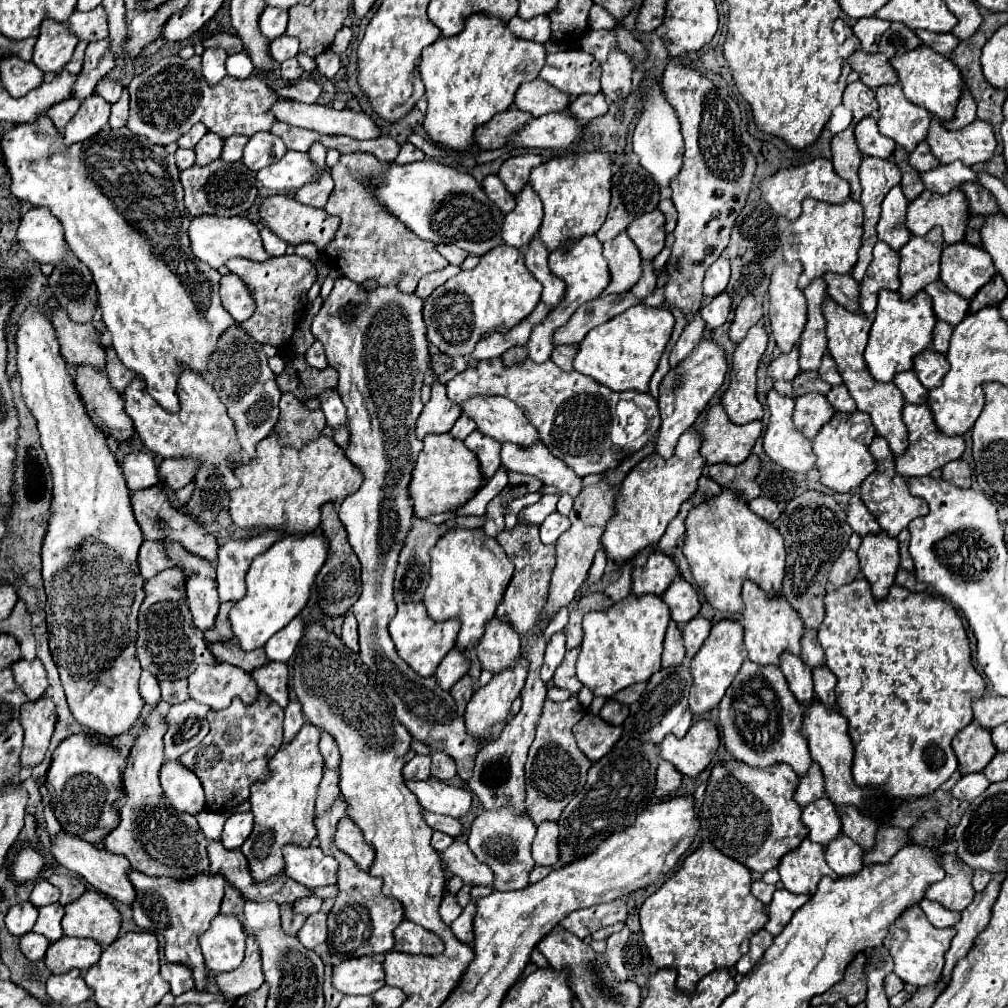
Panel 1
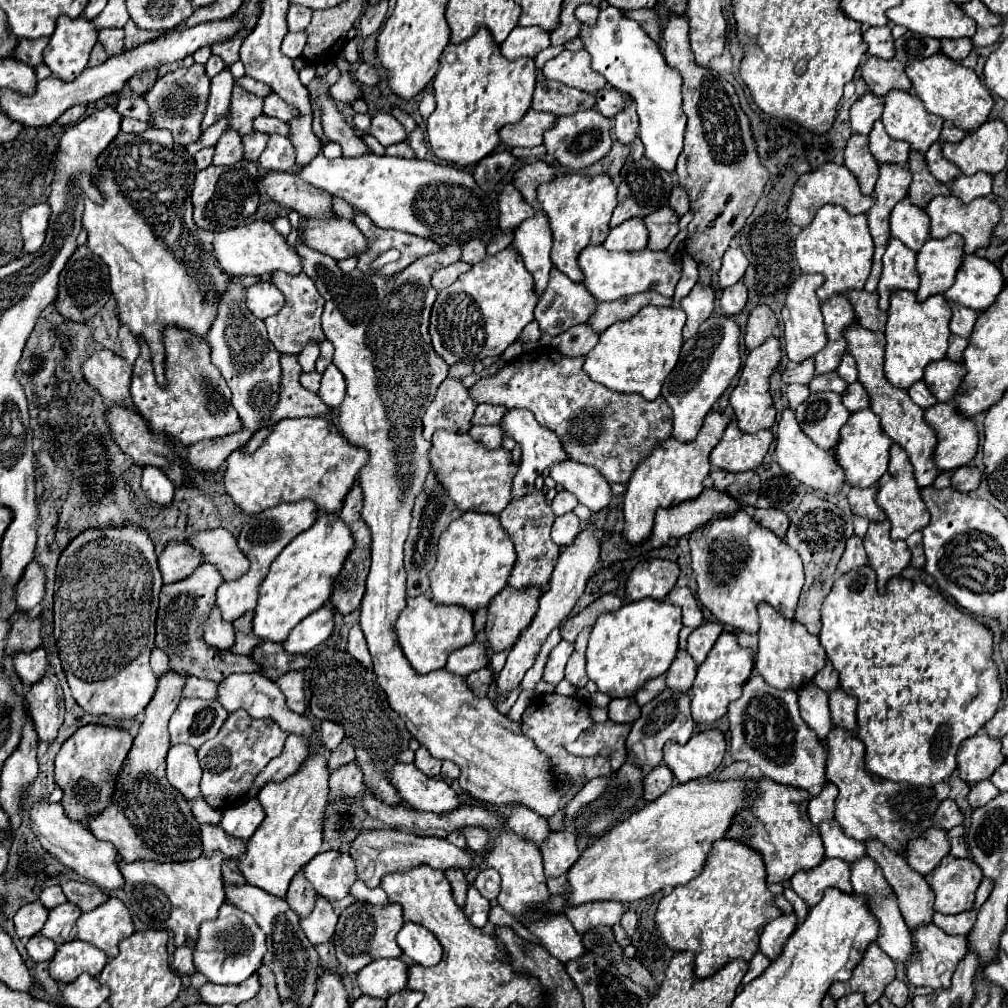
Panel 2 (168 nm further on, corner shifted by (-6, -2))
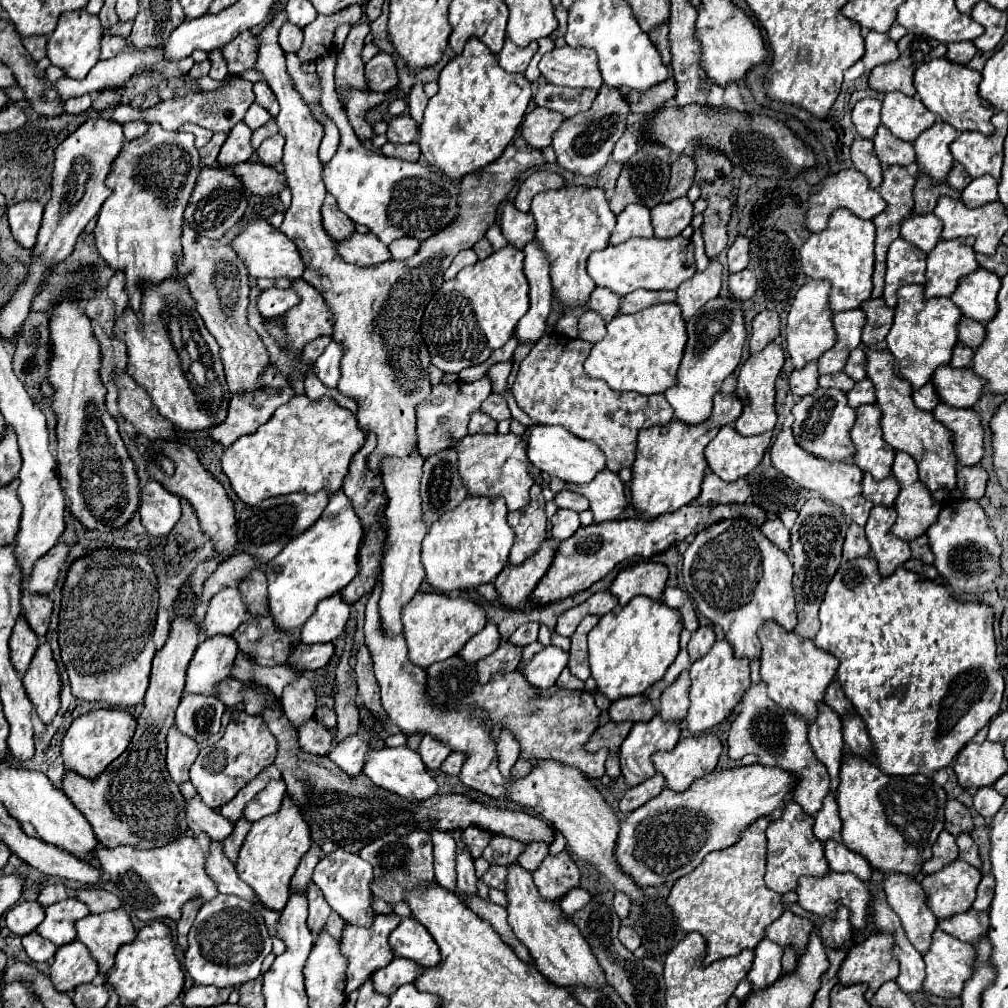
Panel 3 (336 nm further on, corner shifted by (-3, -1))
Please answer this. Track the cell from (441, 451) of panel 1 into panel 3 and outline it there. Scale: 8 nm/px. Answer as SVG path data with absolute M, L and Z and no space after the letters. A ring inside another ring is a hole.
M475 434L465 436L453 446L459 454L459 474L469 494L487 494L487 496L503 496L507 500L507 510L515 512L529 504L529 488L535 484L529 468L531 462L527 458L527 436L509 434Z

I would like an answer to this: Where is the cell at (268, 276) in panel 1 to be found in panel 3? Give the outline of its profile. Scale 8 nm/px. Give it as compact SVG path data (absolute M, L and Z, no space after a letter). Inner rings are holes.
M295 280L293 290L297 290L301 296L301 304L283 314L283 328L269 324L269 332L273 332L277 340L287 342L293 346L293 350L301 352L309 340L319 336L333 336L333 314L329 312L325 298L305 280Z

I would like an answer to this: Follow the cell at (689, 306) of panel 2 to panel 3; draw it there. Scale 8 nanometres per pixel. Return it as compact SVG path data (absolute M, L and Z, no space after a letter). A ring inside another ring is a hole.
M709 258L709 266L703 272L693 274L677 288L677 304L683 310L683 318L689 320L707 300L715 298L721 290L723 266L717 258Z

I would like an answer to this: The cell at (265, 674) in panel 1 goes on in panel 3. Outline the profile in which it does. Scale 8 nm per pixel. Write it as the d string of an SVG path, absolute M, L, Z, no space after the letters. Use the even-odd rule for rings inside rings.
M301 676L299 680L295 680L293 684L289 684L281 696L281 706L285 716L297 726L297 724L305 724L305 720L313 718L315 712L315 690L313 690L313 682L309 686L309 680L305 676Z

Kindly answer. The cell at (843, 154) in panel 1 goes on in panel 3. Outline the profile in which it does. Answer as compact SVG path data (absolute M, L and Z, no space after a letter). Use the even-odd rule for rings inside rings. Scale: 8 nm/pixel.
M857 138L851 146L851 160L853 160L853 166L869 178L871 188L879 188L883 168L881 168L881 162L877 160L873 142L865 138Z

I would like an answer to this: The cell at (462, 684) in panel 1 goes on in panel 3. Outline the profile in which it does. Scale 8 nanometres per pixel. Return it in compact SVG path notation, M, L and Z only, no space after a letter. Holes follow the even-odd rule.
M501 642L493 654L477 662L479 682L485 684L493 674L499 674L499 672L513 672L521 660L521 650L523 650L521 646L515 646L511 642Z

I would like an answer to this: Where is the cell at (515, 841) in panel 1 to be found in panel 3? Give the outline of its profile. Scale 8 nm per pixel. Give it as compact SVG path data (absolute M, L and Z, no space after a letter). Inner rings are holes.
M517 862L509 864L507 874L507 912L509 912L509 924L515 932L515 936L529 948L529 954L533 956L535 968L549 980L553 986L559 988L589 988L589 986L605 986L605 972L601 970L593 950L583 940L581 932L573 926L571 920L561 918L559 904L541 900L531 872L525 872Z

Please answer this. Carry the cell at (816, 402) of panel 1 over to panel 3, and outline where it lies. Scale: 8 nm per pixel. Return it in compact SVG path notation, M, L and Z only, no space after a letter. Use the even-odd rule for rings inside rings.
M817 388L813 396L805 396L801 398L801 402L793 406L793 416L795 416L793 436L797 438L797 444L805 448L809 454L829 462L849 462L853 458L855 448L853 448L849 430L857 420L857 414L847 404L845 392Z

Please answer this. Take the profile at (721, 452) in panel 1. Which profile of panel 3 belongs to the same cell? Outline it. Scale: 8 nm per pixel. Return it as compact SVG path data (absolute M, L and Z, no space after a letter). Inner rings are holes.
M723 426L705 448L709 468L725 482L745 478L763 458L771 442L771 432L757 436L741 436L733 426Z

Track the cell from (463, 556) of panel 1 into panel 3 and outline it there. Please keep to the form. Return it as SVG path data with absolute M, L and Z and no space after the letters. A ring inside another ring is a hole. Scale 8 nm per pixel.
M467 496L457 508L445 512L427 532L423 538L423 566L427 570L427 582L439 592L453 592L453 590L467 590L477 588L479 584L493 582L503 566L509 562L509 550L513 544L513 530L507 524L507 508L503 498L485 498L485 496Z

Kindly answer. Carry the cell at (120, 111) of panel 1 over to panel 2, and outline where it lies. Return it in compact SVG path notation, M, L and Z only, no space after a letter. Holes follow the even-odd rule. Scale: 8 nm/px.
M130 117L122 119L122 131L124 133L140 133L140 131L146 131L146 129L148 129L148 123L144 123L144 121L130 119Z

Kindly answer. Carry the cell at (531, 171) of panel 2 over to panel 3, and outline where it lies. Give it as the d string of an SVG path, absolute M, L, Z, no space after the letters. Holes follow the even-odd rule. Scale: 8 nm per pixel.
M533 172L519 188L517 192L517 198L515 198L515 208L521 210L521 212L529 212L529 206L531 206L531 200L533 196L537 196L539 192L543 190L559 190L565 186L565 180L555 174L555 172Z

